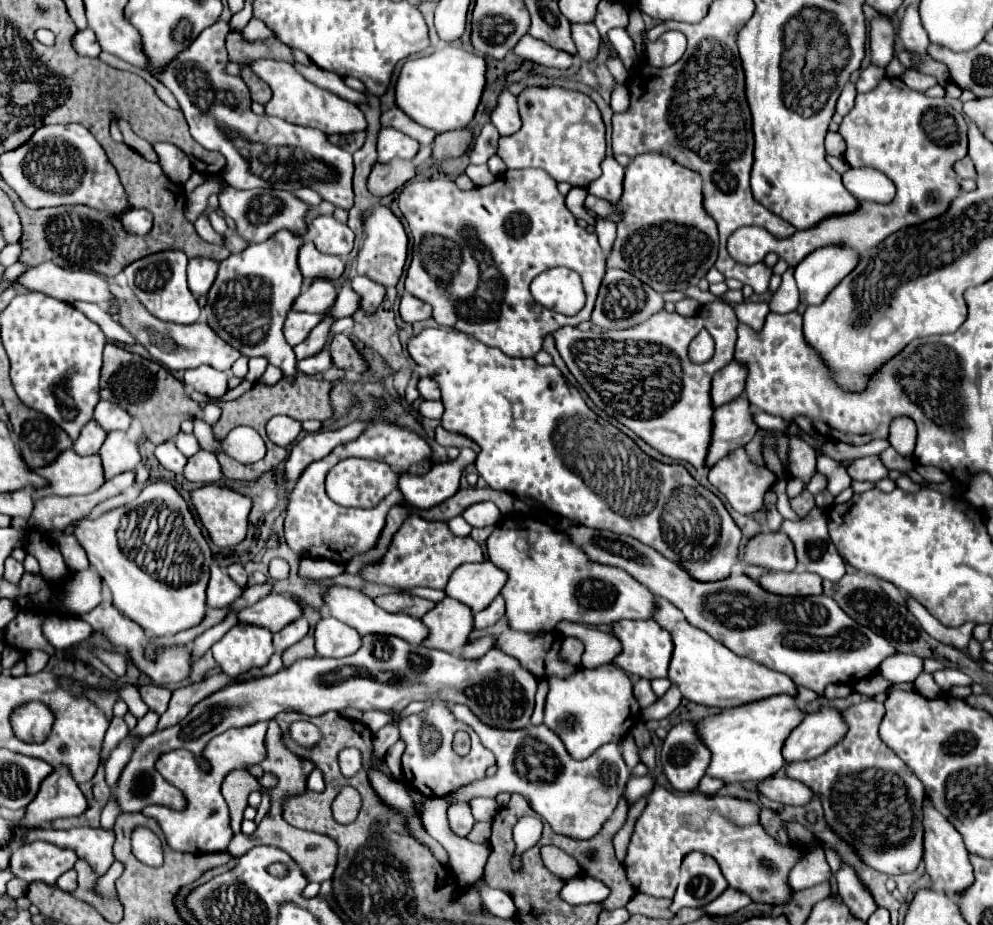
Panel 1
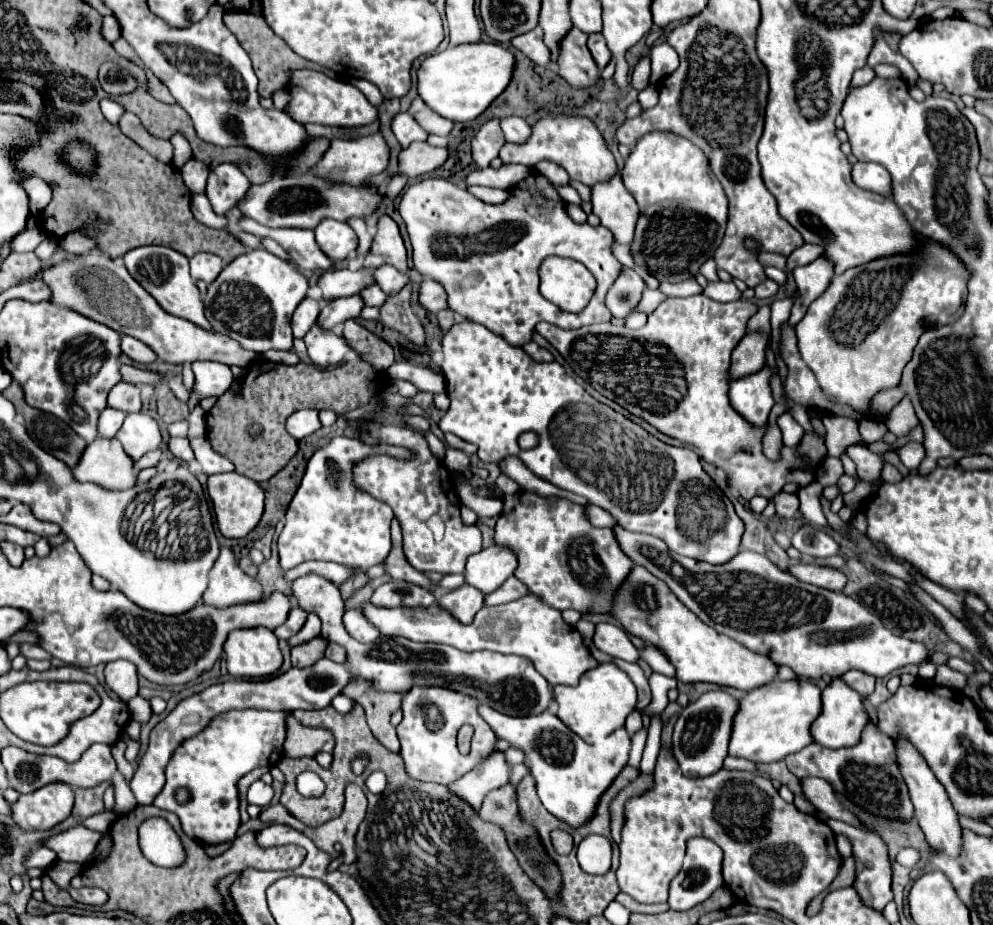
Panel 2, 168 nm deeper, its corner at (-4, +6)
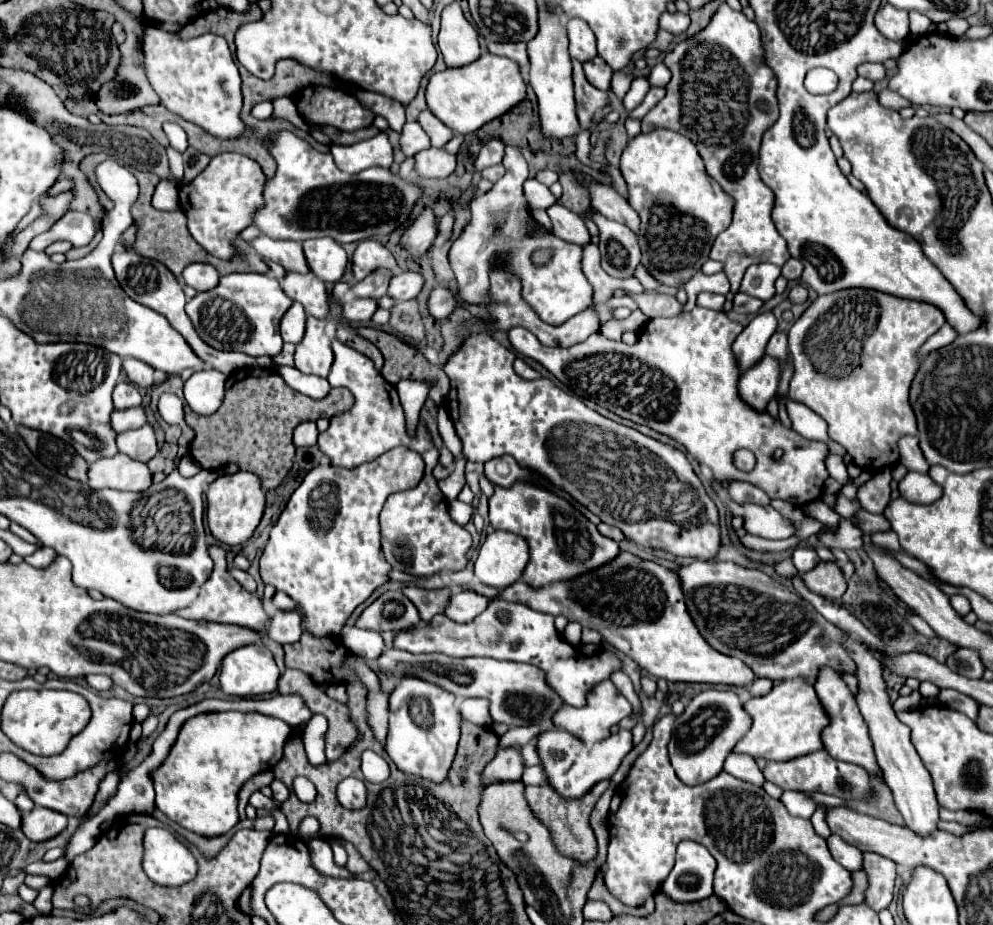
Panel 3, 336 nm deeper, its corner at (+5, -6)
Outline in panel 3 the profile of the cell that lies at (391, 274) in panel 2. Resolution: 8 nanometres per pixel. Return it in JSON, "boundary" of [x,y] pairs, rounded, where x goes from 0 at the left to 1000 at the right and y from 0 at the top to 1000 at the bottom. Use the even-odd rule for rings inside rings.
{"boundary":[[[404,294],[394,301],[392,320],[396,320],[402,326],[420,322],[426,311],[426,305],[428,305],[428,301],[422,294]]]}

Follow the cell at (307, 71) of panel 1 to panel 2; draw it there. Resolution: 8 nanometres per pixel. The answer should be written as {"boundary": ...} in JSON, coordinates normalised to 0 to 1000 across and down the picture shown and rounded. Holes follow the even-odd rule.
{"boundary":[[[403,121],[395,128],[395,143],[405,160],[409,160],[411,156],[415,156],[419,151],[431,149],[431,145],[421,136],[421,132],[411,121]]]}

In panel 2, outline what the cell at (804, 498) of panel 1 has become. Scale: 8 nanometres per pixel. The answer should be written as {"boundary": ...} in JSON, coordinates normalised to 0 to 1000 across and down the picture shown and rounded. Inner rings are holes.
{"boundary":[[[783,532],[779,538],[781,543],[781,554],[790,560],[798,560],[804,554],[804,536],[802,534],[794,534],[794,532]]]}

